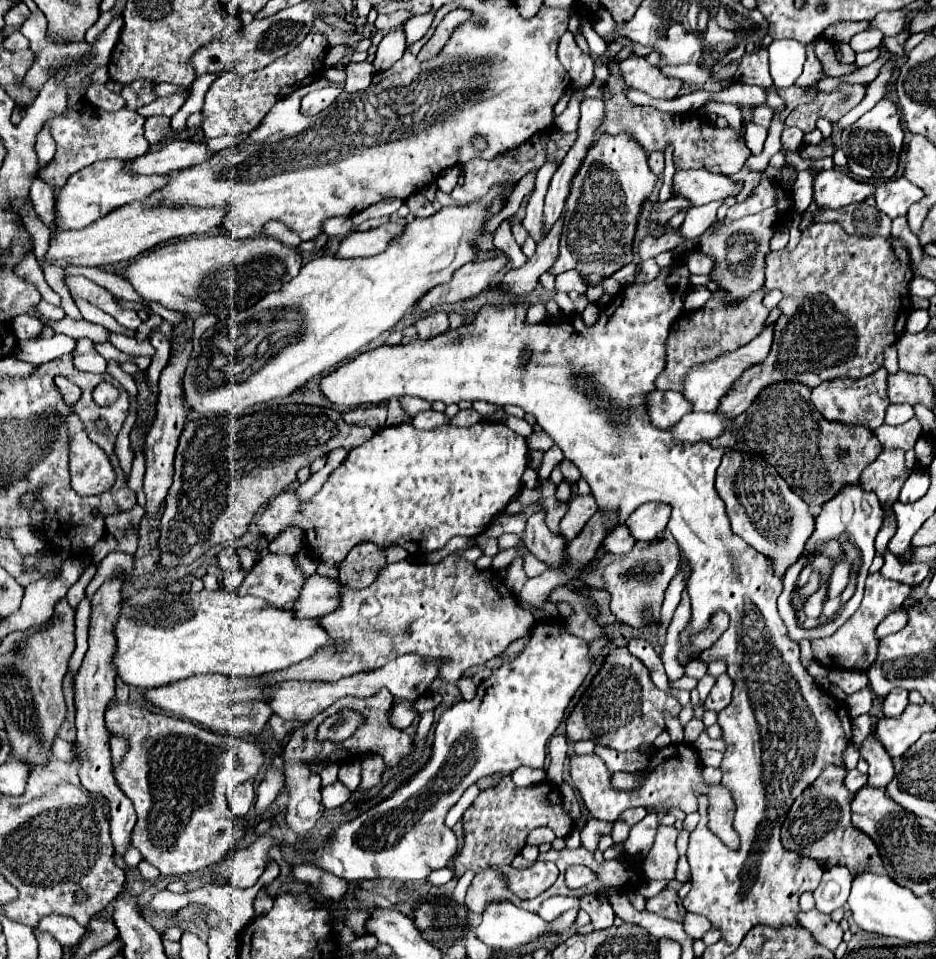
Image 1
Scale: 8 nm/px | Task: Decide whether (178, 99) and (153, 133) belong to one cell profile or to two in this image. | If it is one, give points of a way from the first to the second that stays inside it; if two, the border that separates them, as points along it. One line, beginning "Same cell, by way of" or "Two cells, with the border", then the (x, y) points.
Two cells, with the border (146, 118), (157, 115), (164, 115), (170, 117)

